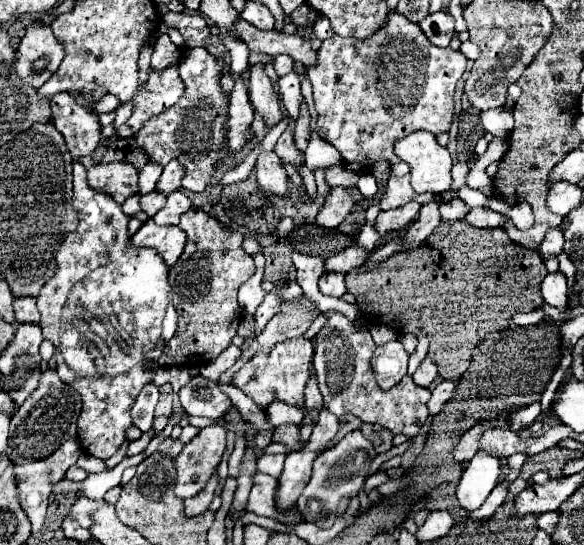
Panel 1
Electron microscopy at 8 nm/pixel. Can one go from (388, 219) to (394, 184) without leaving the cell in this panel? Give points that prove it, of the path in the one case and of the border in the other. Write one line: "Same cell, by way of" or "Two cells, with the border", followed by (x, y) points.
Two cells, with the border (380, 210), (392, 210), (404, 206), (405, 204), (408, 204), (412, 201), (417, 201), (422, 205)

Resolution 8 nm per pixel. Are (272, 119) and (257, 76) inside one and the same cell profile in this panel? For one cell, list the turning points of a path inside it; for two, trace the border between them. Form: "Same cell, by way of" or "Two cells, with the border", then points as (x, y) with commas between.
Same cell, by way of (260, 98)

